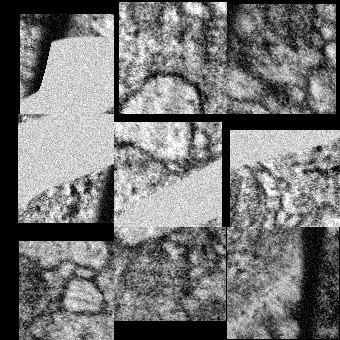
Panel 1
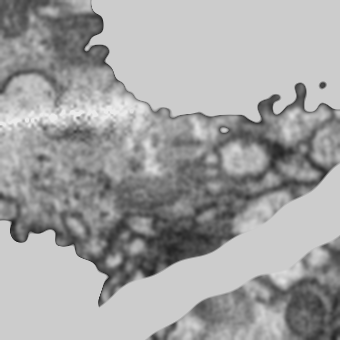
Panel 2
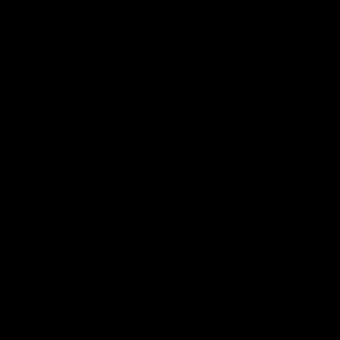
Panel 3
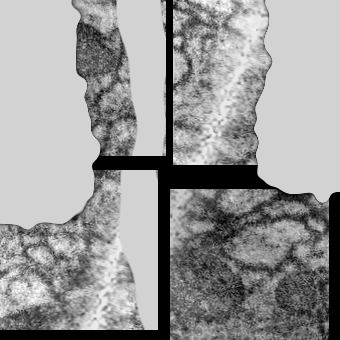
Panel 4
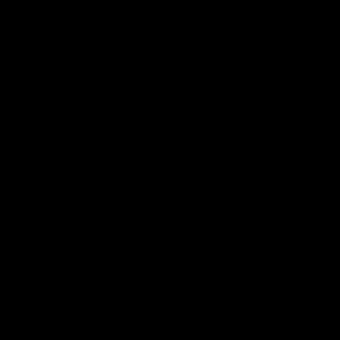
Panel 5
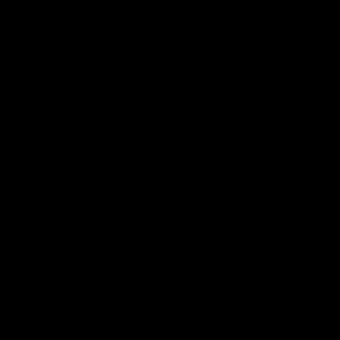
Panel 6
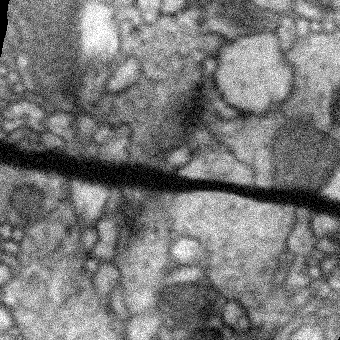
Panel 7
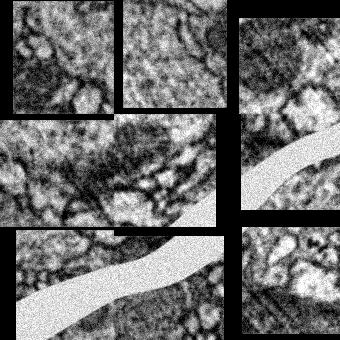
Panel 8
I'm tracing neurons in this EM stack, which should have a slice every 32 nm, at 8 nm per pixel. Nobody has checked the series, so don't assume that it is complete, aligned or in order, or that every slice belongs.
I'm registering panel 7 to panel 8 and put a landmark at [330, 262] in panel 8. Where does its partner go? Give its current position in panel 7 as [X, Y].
[125, 13]

